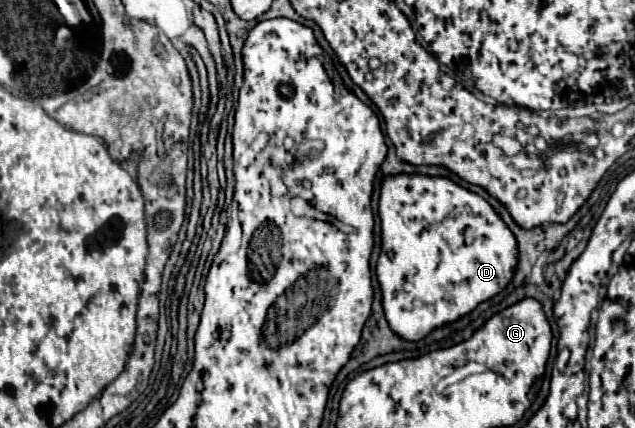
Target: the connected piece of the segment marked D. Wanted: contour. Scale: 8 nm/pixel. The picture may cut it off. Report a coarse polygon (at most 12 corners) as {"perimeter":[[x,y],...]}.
{"perimeter":[[387,177],[377,279],[419,341],[497,295],[517,241],[447,177]]}

